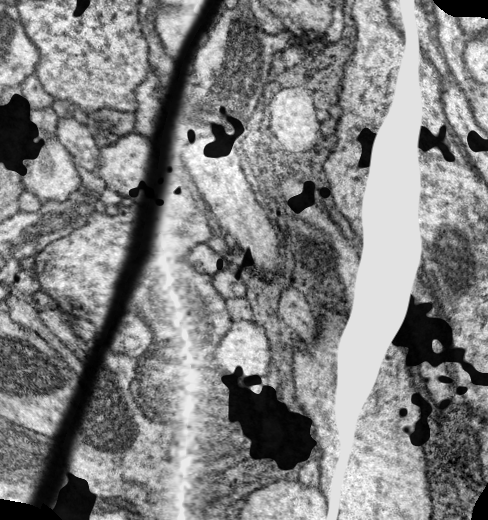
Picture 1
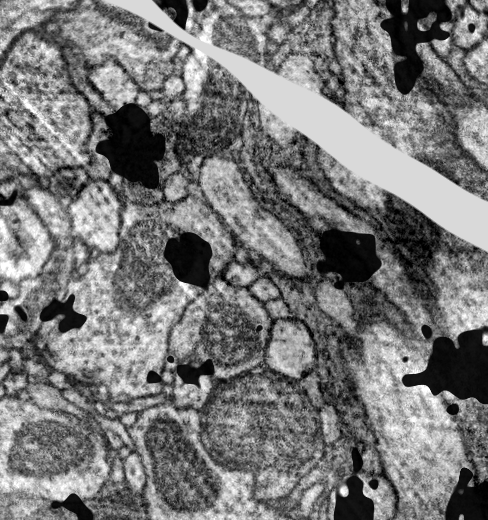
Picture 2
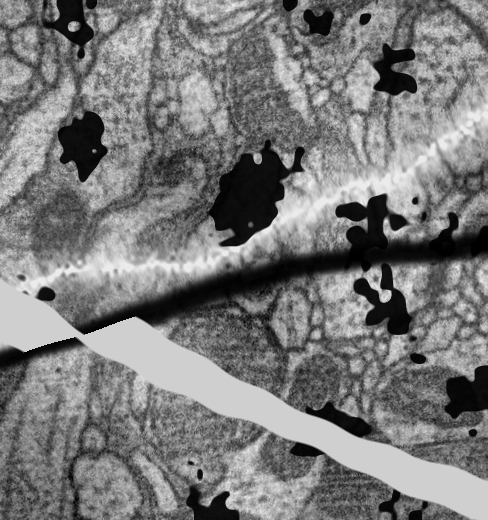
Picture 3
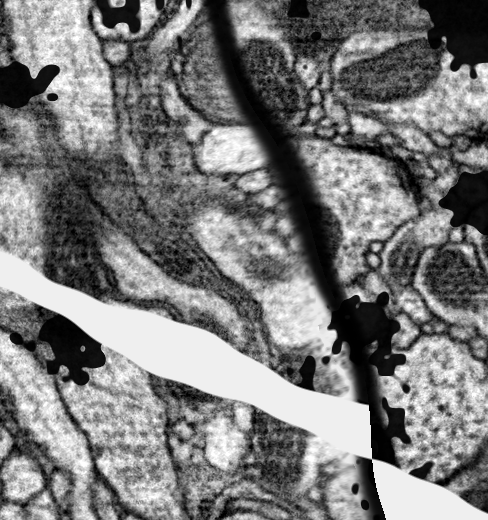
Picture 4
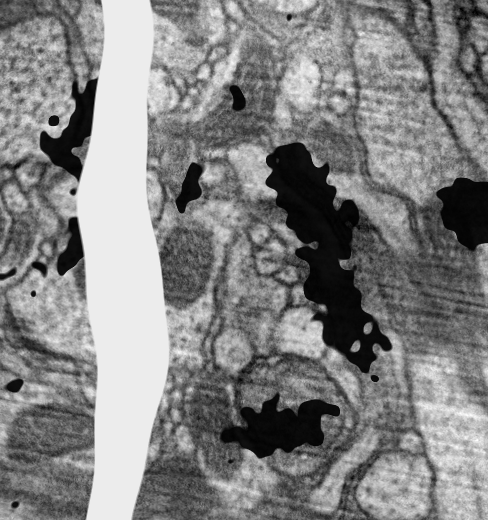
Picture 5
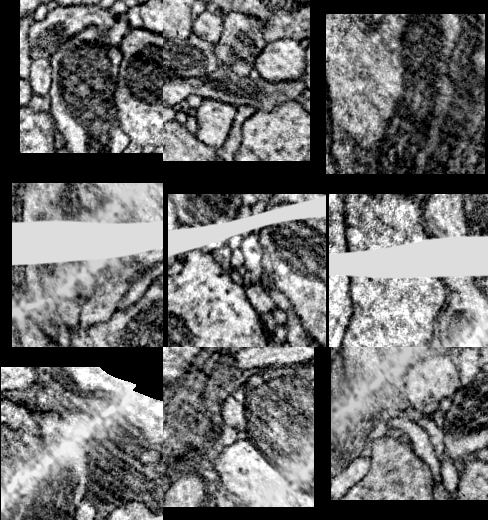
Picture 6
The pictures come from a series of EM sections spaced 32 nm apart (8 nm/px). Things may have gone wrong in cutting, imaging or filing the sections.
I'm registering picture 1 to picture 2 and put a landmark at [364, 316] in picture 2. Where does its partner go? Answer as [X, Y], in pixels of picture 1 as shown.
[328, 336]

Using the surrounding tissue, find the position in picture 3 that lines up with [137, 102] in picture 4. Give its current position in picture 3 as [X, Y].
[109, 383]

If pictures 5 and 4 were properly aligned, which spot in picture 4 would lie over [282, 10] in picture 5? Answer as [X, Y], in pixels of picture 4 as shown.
[252, 514]

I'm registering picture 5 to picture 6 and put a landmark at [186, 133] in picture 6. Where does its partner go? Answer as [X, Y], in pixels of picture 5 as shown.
[175, 66]

